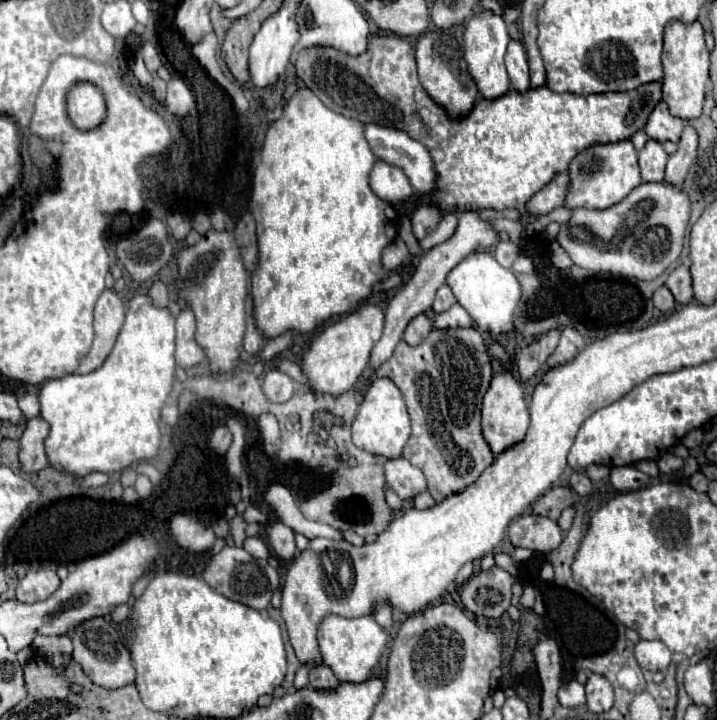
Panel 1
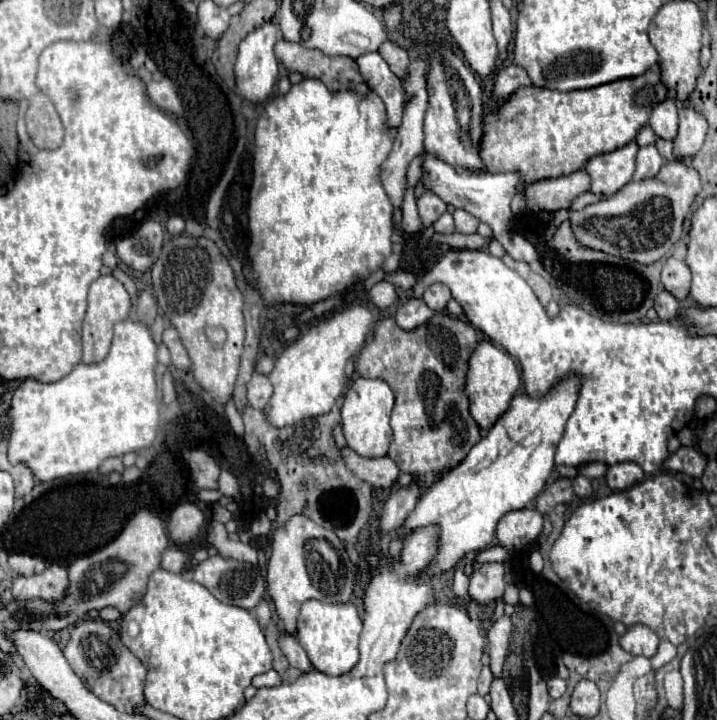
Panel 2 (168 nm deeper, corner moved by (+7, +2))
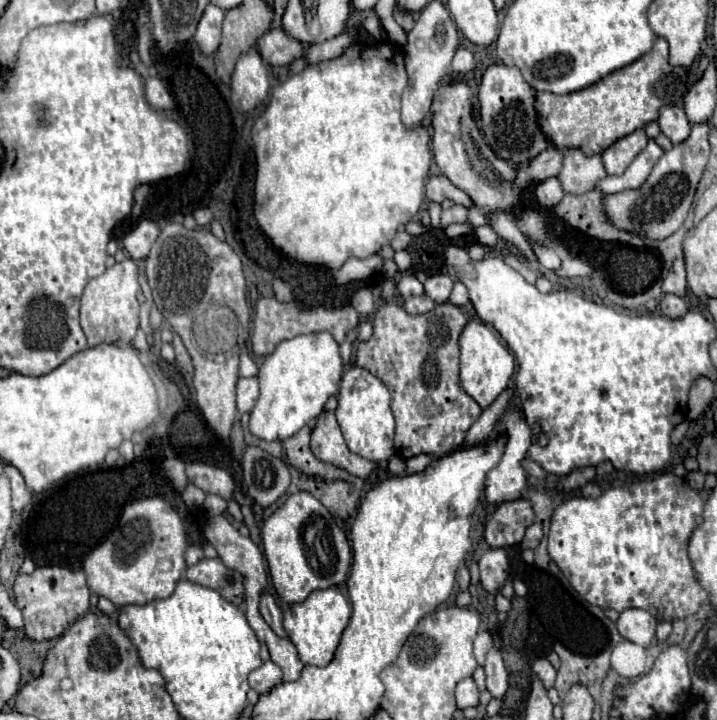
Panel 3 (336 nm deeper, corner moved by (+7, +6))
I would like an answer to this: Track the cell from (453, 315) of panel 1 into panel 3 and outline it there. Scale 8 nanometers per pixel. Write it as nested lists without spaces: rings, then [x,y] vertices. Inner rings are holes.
[[[460,282],[454,284],[454,290],[450,294],[450,302],[456,304],[456,306],[466,306],[468,304],[468,292],[466,292],[464,284],[460,284]]]

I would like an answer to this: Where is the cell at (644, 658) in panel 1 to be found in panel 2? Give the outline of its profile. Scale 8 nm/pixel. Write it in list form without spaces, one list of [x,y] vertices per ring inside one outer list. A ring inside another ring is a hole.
[[[634,624],[620,636],[620,646],[634,656],[638,654],[648,656],[648,658],[654,656],[658,650],[658,642],[660,638],[644,624]]]

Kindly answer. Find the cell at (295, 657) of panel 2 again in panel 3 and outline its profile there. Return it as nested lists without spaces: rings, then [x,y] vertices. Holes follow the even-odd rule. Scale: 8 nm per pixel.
[[[262,594],[260,598],[260,614],[262,618],[266,620],[266,624],[280,636],[280,638],[288,638],[286,630],[284,630],[284,616],[282,616],[282,610],[280,606],[276,604],[276,598],[272,594]]]

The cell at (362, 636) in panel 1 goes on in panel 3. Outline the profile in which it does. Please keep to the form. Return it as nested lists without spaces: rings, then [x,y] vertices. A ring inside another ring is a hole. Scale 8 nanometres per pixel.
[[[338,588],[314,590],[302,604],[284,606],[284,628],[298,650],[298,656],[304,664],[312,666],[328,666],[334,660],[336,648],[340,644],[342,632],[352,618],[350,602],[342,596]]]

